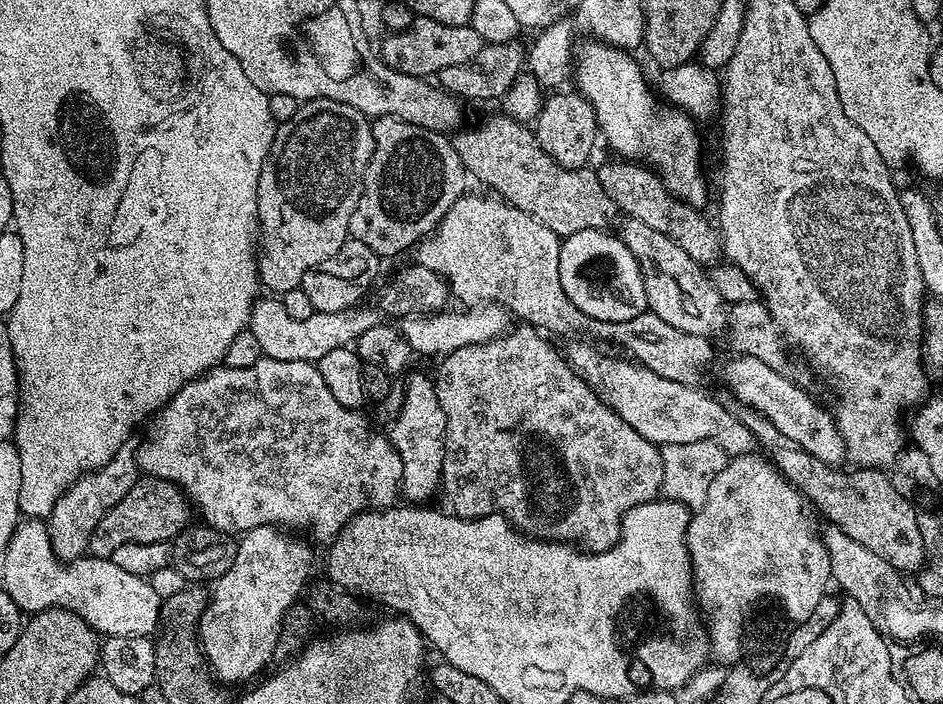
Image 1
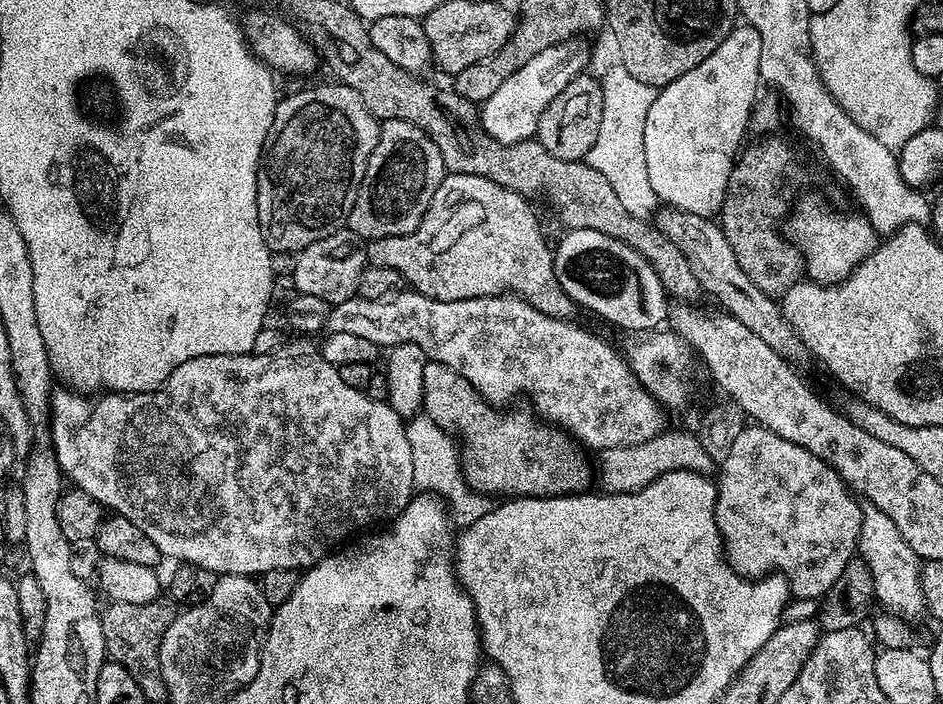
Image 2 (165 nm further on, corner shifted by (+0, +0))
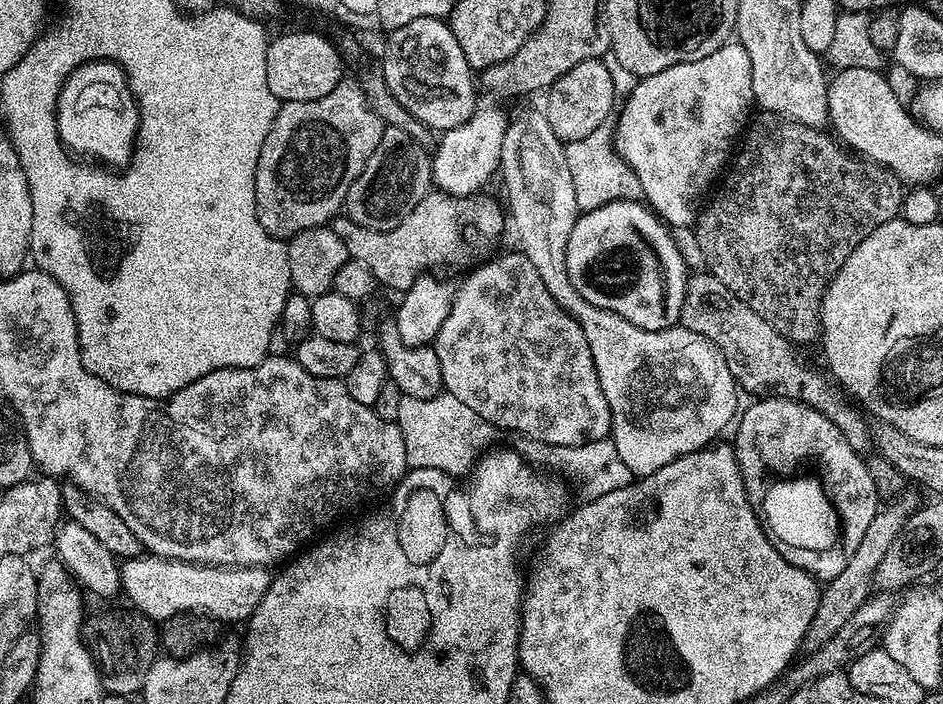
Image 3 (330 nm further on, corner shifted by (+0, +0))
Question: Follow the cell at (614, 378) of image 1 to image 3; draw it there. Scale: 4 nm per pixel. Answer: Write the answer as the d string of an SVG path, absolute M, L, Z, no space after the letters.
M513 250L505 256L500 256L497 260L492 260L489 264L484 264L481 268L476 268L464 280L461 288L455 289L452 297L452 309L450 314L446 314L446 320L442 322L442 330L438 330L434 341L436 357L440 363L440 379L442 381L443 391L449 392L458 402L470 406L474 414L486 418L498 430L504 428L508 432L517 432L515 435L520 438L546 442L554 446L578 446L586 442L603 440L611 433L612 415L610 406L606 402L606 394L602 394L602 382L598 382L598 370L594 370L594 358L590 354L590 346L586 346L586 334L582 334L582 326L550 298L550 290L546 290L542 278L538 278L538 270L519 251Z

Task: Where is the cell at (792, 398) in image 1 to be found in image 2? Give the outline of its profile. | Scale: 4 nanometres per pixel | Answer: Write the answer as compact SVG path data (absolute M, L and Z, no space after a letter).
M867 502L861 503L862 526L860 527L860 542L858 545L859 559L864 559L867 571L870 573L870 583L877 601L884 603L883 611L893 616L899 616L905 622L913 622L926 612L926 593L920 584L920 569L922 561L910 550L906 538L894 526L887 514L882 514L878 506Z

